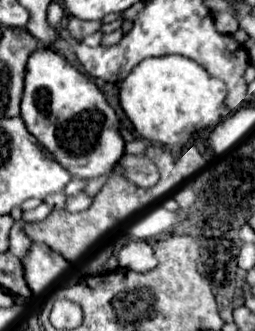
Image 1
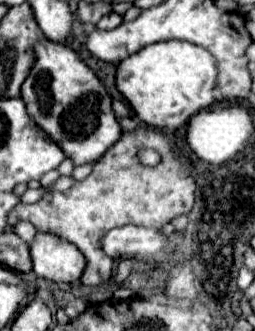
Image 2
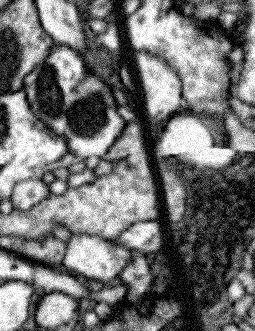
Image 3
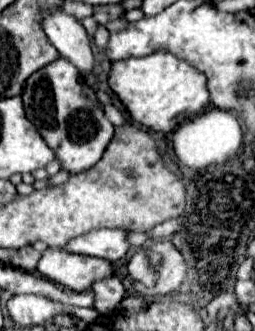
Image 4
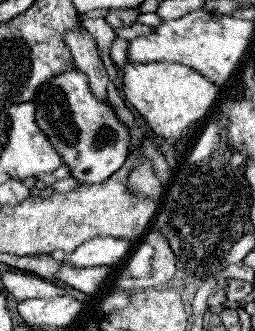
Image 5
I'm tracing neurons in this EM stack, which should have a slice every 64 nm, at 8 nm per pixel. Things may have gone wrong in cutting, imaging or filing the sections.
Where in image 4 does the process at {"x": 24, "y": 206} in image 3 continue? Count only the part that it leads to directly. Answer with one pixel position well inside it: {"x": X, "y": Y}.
{"x": 0, "y": 194}

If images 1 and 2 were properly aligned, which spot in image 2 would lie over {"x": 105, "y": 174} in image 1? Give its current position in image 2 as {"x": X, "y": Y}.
{"x": 103, "y": 152}

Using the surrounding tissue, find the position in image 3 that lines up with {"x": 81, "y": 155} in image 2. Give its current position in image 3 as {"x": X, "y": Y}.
{"x": 90, "y": 148}

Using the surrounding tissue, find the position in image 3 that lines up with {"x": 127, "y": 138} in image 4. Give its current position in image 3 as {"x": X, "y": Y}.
{"x": 132, "y": 132}

